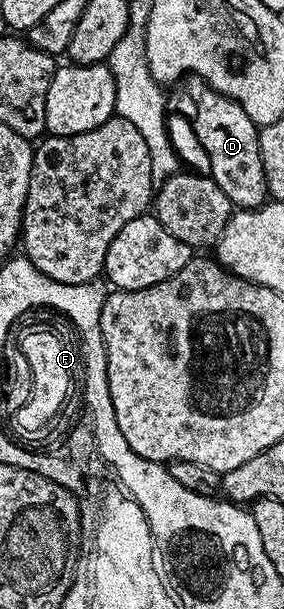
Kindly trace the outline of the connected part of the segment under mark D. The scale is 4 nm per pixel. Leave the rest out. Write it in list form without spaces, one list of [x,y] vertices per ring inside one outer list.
[[[188,77],[182,83],[183,91],[176,96],[175,110],[183,118],[191,121],[191,130],[207,153],[211,165],[209,177],[229,196],[232,207],[241,210],[257,210],[268,201],[267,177],[259,151],[260,127],[231,98],[218,94],[206,85],[202,78]]]

